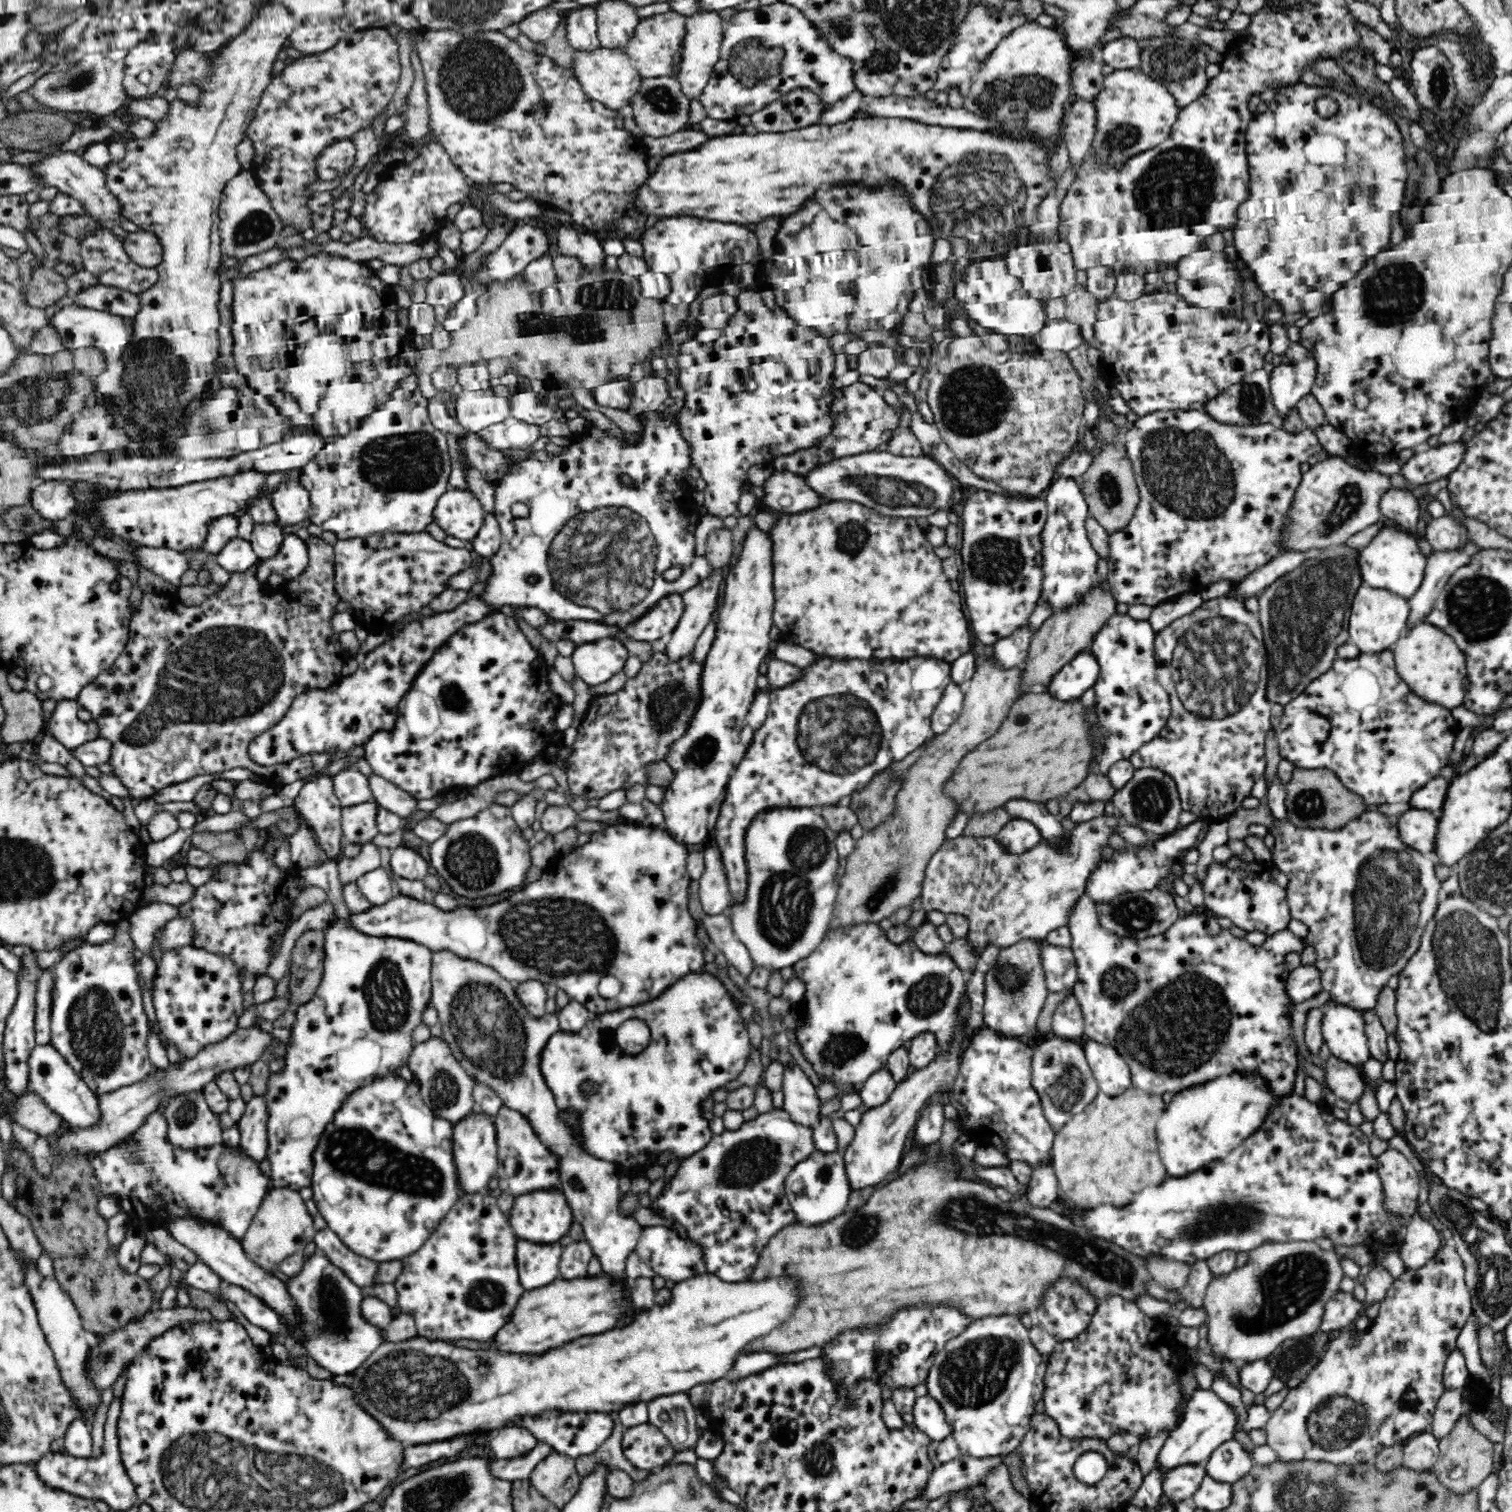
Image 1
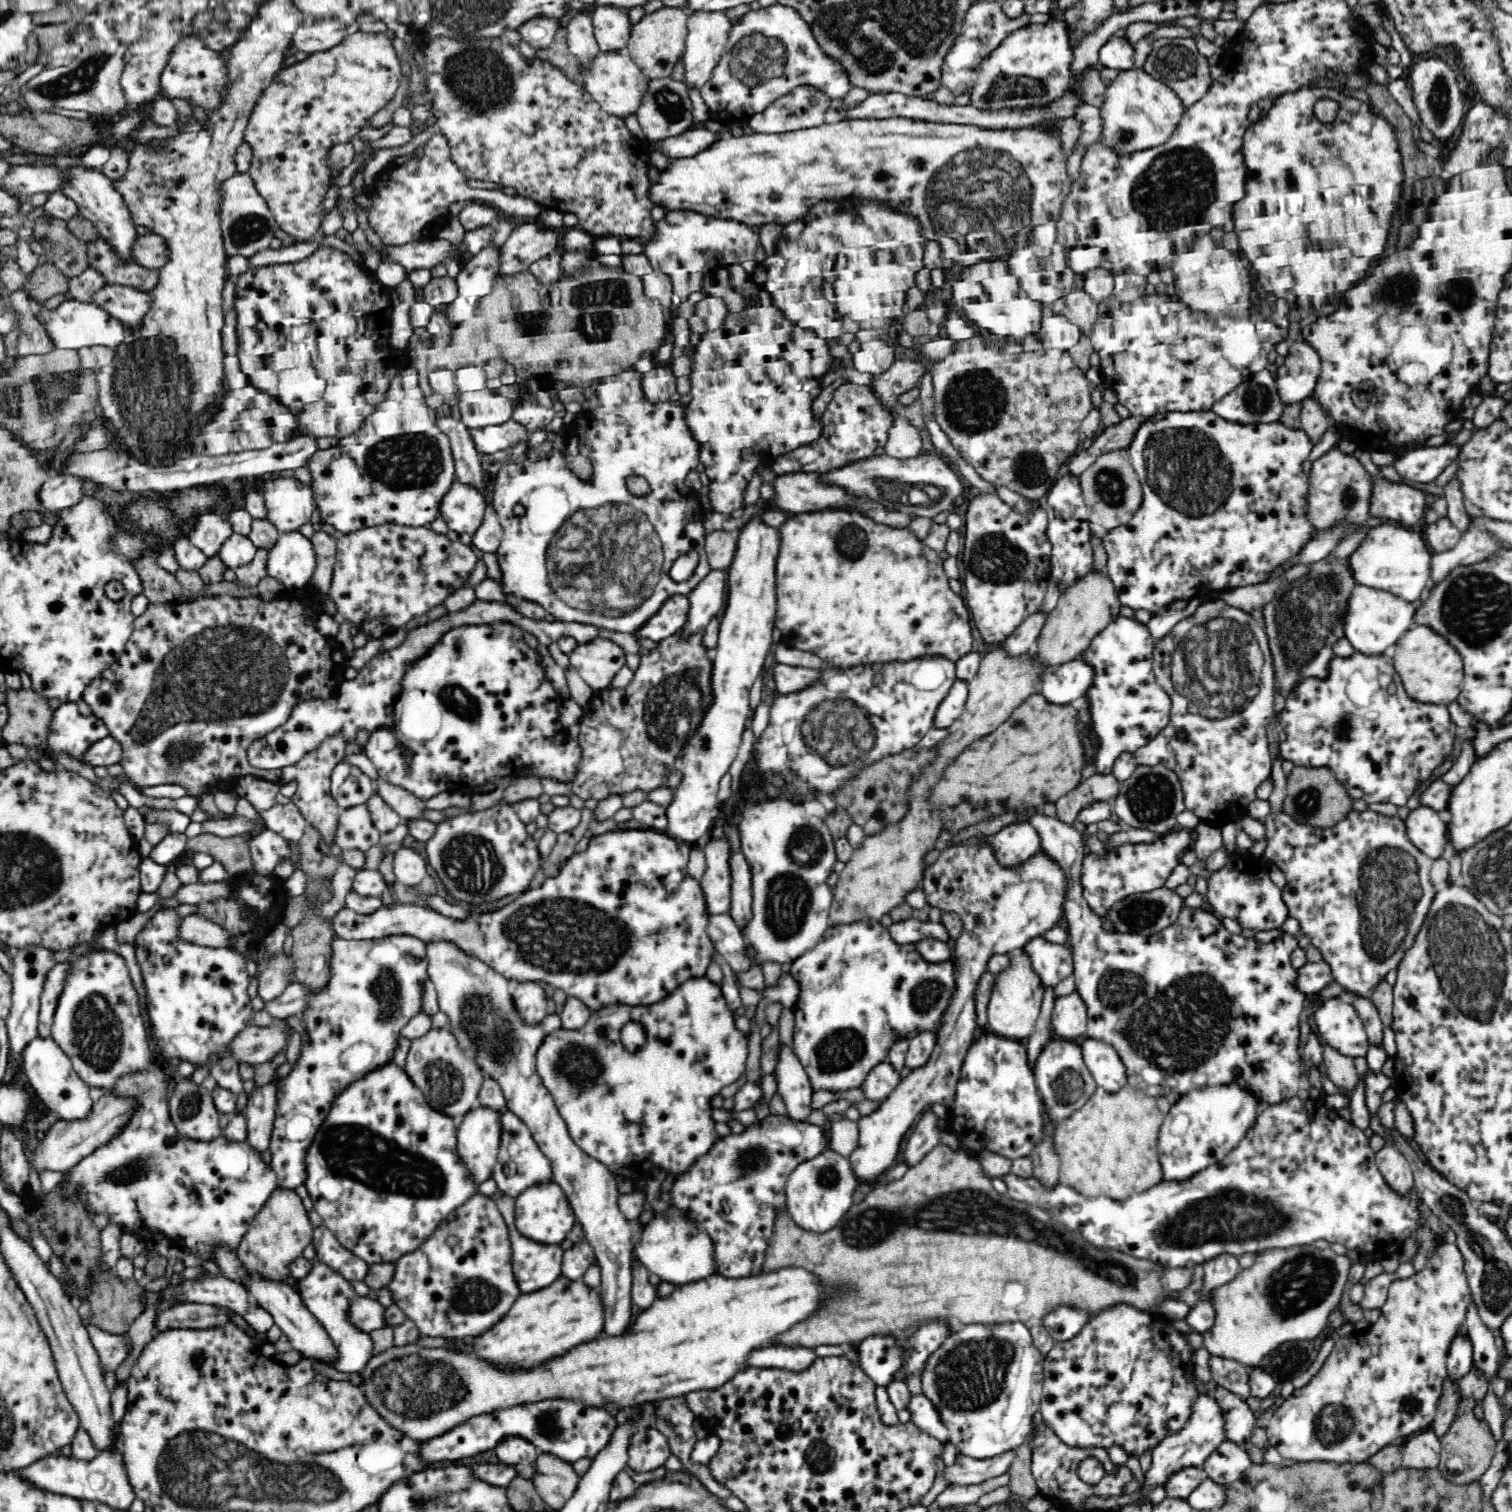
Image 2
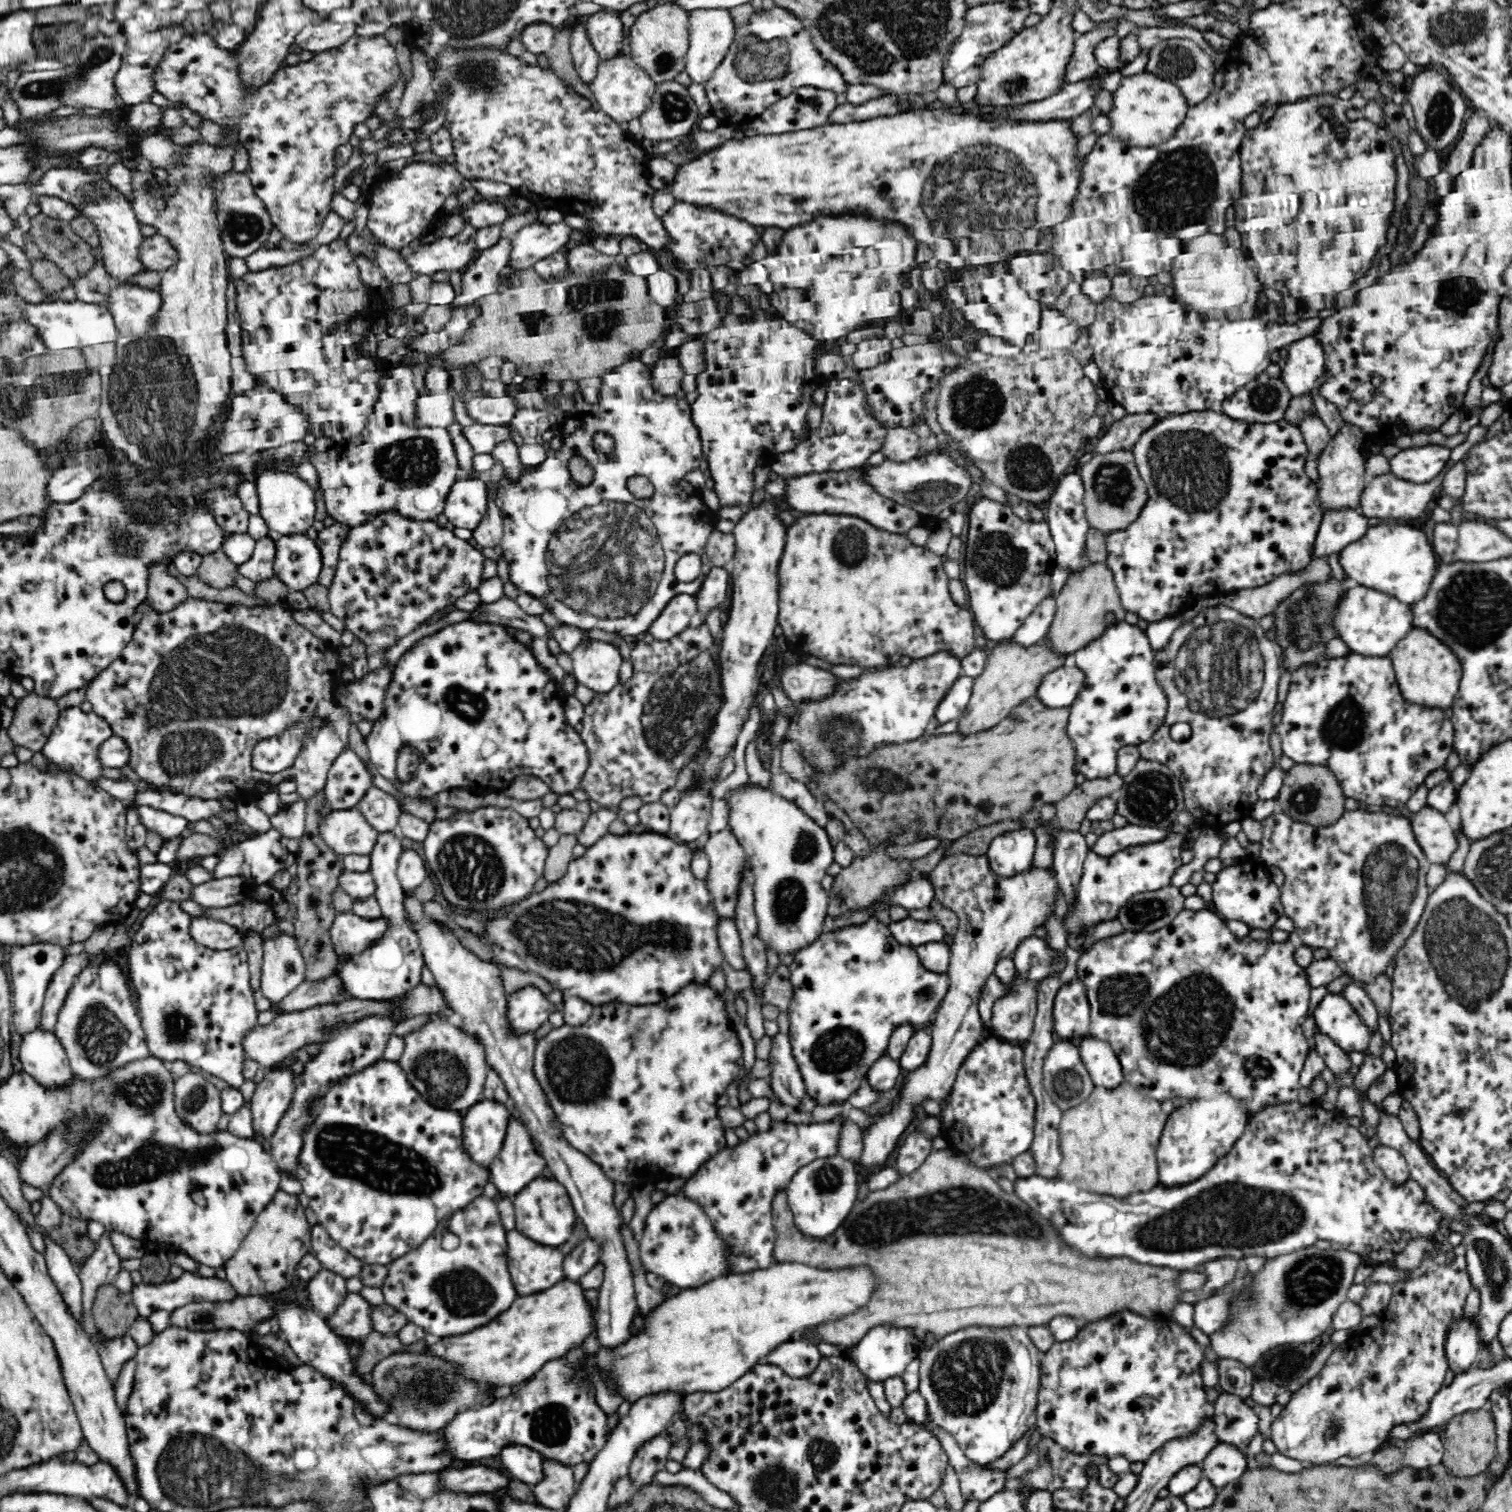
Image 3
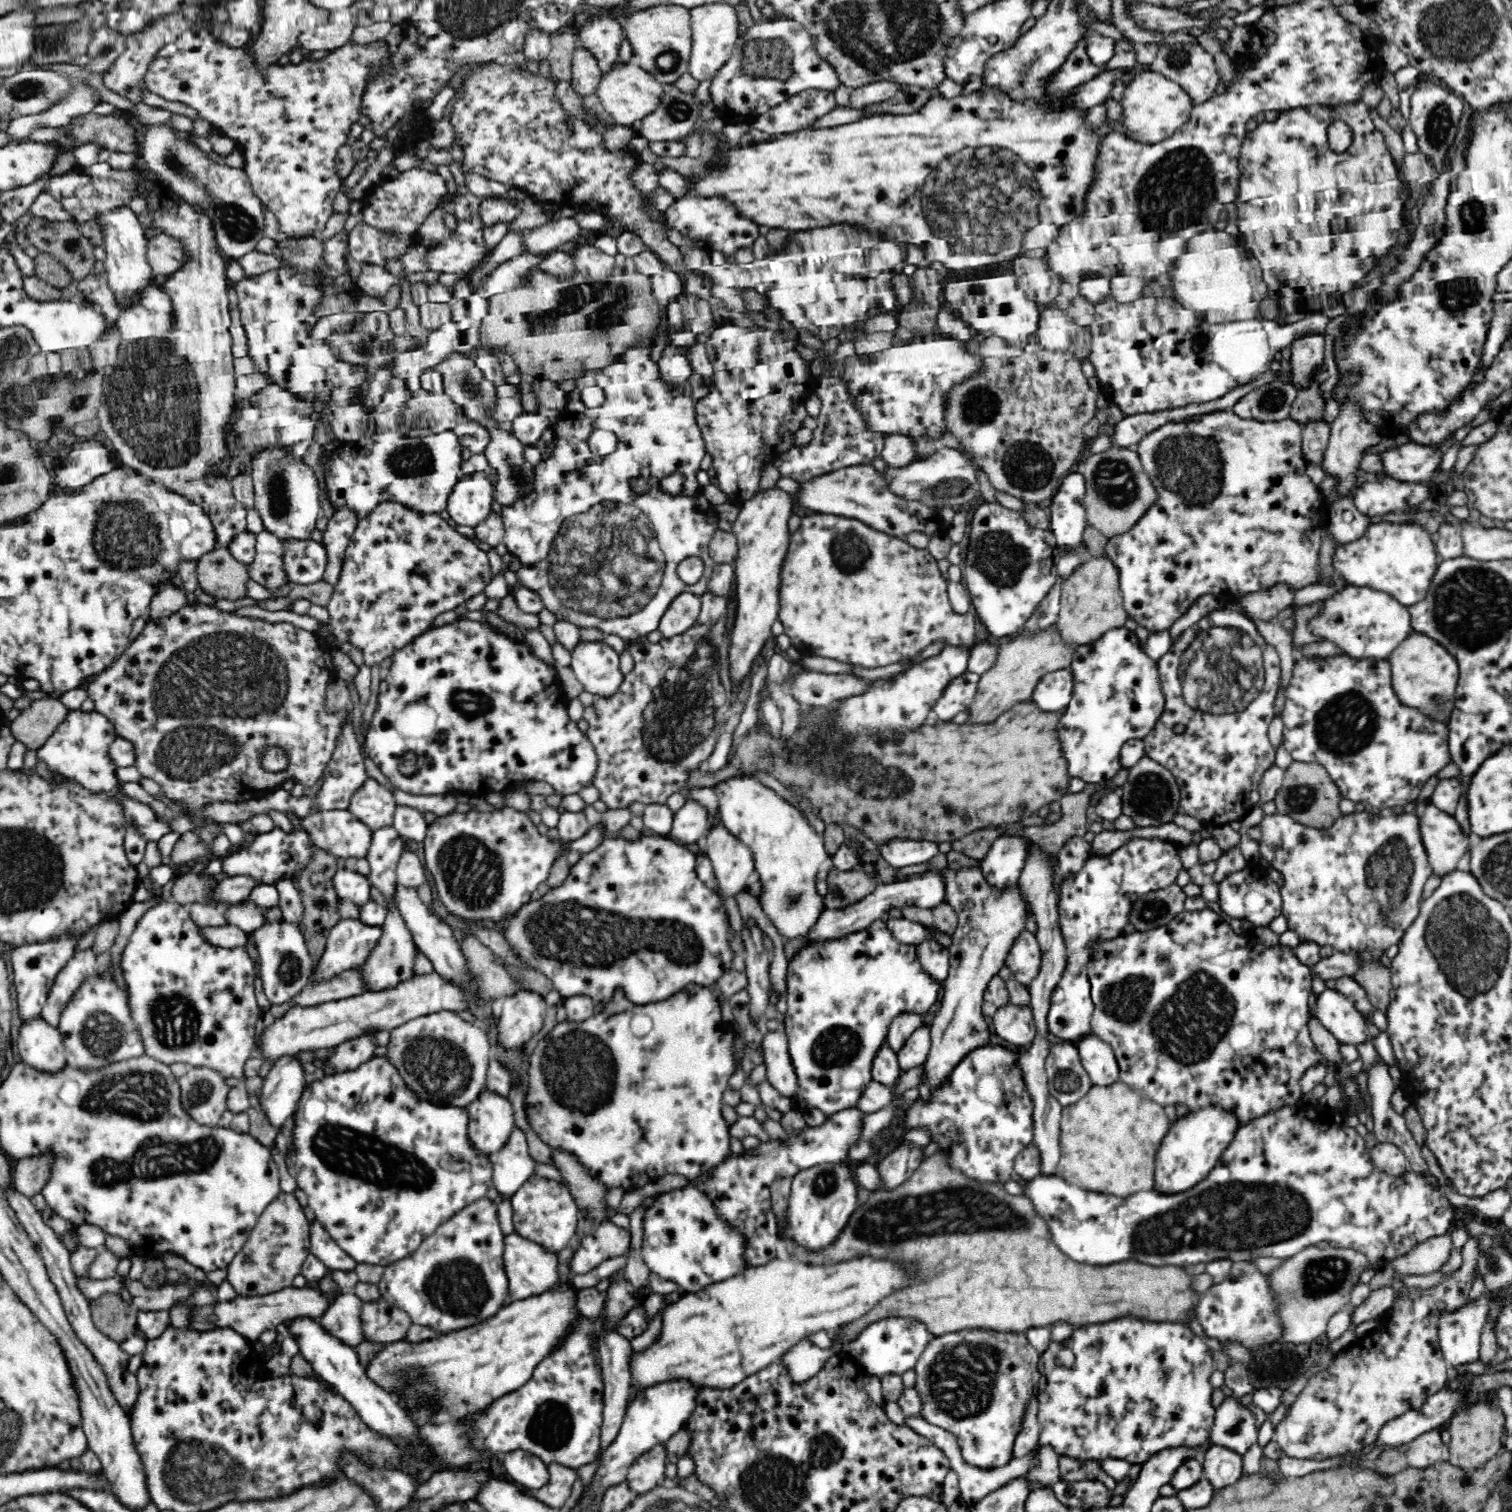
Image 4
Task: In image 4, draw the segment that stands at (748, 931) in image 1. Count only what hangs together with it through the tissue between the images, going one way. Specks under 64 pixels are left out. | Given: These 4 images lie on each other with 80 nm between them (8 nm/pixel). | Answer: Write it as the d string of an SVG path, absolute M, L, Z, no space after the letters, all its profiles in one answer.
M728 778L718 782L714 787L718 798L718 816L724 827L741 842L744 842L754 853L756 878L762 883L762 894L758 897L760 906L766 916L772 920L783 939L794 942L796 938L804 938L806 932L816 922L824 907L824 899L816 893L819 866L830 863L824 849L822 836L816 834L804 817L790 807L790 803L778 795L772 788L764 786L756 778Z

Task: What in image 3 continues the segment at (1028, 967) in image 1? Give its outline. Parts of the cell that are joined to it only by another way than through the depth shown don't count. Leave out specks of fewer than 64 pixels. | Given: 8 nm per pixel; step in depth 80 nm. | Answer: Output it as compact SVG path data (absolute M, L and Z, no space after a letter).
M1017 978L1012 984L1012 992L1006 988L1006 996L996 1000L992 1010L991 1020L988 1023L994 1029L996 1037L1010 1043L1023 1045L1033 1032L1036 1010L1035 982Z

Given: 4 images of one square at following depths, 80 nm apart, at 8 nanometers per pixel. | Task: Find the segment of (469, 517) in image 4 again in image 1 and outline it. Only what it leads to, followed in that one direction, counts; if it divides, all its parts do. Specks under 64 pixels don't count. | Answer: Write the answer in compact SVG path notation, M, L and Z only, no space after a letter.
M450 487L438 500L434 522L447 535L472 542L484 524L486 513L480 499L470 489Z

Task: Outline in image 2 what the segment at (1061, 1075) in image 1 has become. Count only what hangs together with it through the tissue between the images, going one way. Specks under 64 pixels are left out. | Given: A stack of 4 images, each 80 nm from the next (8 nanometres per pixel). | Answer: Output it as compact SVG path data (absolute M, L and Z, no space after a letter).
M1053 1040L1044 1048L1044 1052L1036 1062L1036 1070L1033 1074L1037 1090L1046 1100L1048 1113L1059 1121L1081 1107L1098 1088L1083 1061L1081 1045L1065 1040Z

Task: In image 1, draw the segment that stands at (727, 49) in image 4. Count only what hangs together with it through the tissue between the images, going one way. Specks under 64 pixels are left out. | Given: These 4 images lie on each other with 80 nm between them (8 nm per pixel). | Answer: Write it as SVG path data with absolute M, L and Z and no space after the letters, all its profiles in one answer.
M696 11L692 16L686 17L686 34L682 50L677 63L678 76L682 91L690 100L698 99L702 89L708 84L712 76L714 65L718 62L722 40L724 40L724 18L718 12Z

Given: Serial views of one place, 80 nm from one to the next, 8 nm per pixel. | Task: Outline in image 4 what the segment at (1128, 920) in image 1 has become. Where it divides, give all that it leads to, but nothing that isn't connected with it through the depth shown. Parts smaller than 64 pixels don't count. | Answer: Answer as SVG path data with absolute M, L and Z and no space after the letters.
M1177 883L1138 898L1130 914L1134 930L1146 932L1165 925L1184 911L1186 893Z

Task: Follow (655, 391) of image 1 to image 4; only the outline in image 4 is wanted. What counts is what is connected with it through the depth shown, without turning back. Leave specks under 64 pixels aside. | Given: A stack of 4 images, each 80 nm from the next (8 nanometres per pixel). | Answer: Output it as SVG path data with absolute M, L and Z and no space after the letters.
M669 344L662 352L659 361L660 373L671 386L684 390L684 383L694 374L690 358L689 348L684 346L673 346Z

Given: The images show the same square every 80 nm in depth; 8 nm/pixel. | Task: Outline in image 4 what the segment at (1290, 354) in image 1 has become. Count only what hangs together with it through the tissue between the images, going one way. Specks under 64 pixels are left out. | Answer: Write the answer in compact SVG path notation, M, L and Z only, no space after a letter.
M1312 334L1291 342L1291 358L1289 367L1295 380L1293 385L1302 390L1310 386L1311 372L1318 364L1322 364L1324 359L1325 336L1322 334Z

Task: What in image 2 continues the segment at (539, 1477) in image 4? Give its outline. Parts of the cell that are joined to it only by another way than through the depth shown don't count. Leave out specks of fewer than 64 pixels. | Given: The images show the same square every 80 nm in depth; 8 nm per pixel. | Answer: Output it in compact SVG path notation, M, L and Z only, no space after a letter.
M506 1438L496 1446L495 1458L499 1462L511 1466L520 1478L532 1481L536 1476L536 1460L541 1455L541 1451L532 1444L521 1440L521 1438Z

